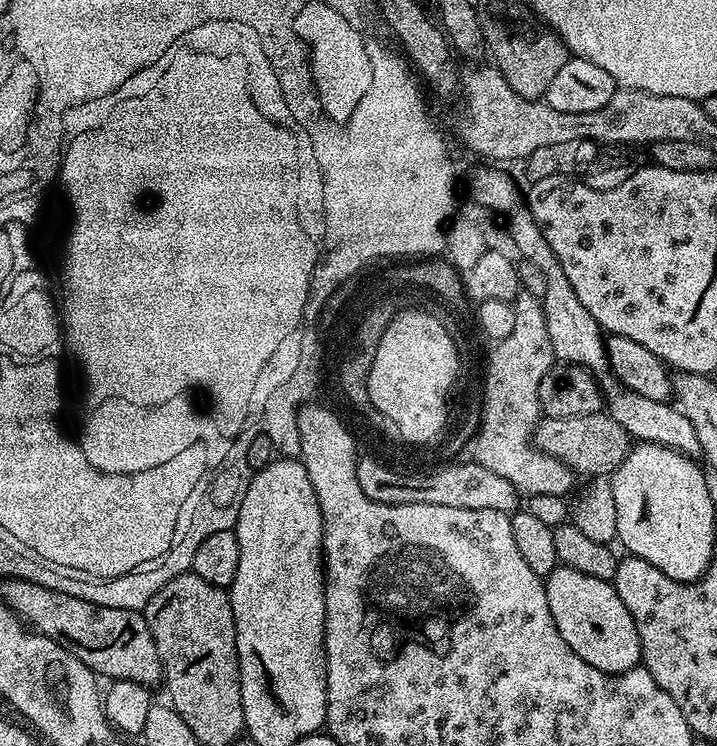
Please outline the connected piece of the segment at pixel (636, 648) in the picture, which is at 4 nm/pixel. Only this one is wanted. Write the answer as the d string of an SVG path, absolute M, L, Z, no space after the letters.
M557 566L543 581L554 626L558 626L558 634L566 638L566 646L570 646L582 662L590 662L590 666L613 674L641 663L638 626L634 626L634 618L630 618L630 610L626 610L622 598L618 598L611 580L590 578L590 574L582 574L582 570Z

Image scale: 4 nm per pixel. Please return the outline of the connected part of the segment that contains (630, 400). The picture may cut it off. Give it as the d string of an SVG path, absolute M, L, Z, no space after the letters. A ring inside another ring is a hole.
M484 167L488 168L476 168L473 170L472 177L468 180L468 192L472 195L474 203L481 204L482 207L489 208L492 212L501 212L502 215L508 216L508 236L512 239L513 246L524 255L523 259L527 263L538 266L538 270L542 270L542 278L546 278L546 290L542 297L542 303L544 306L544 317L546 318L546 332L550 334L550 346L552 347L553 357L565 365L584 368L585 371L599 378L600 386L604 389L604 403L607 415L612 416L614 422L618 422L618 426L622 426L622 430L626 430L633 441L646 444L660 444L664 448L680 452L683 456L699 457L701 450L698 434L694 434L694 426L690 426L690 418L686 418L686 414L682 414L675 403L668 400L642 398L642 394L634 394L634 390L630 390L627 386L620 383L615 376L609 374L605 333L602 331L600 323L594 318L594 314L590 314L590 310L586 310L586 306L582 306L582 302L578 302L578 294L574 294L574 286L570 286L570 280L566 278L566 274L562 274L562 266L554 252L550 250L550 246L546 242L538 222L532 217L532 212L529 208L522 206L522 188L520 192L519 186L500 169L503 167Z

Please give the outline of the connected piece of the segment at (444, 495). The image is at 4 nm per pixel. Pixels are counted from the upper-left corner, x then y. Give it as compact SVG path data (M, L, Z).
M372 460L356 462L356 477L362 494L374 502L383 504L433 504L434 506L462 506L466 510L498 510L513 513L521 507L520 491L506 478L494 474L494 470L486 470L486 466L475 462L468 464L444 464L425 476L412 472L407 476L404 472L395 472L391 463L384 468L380 464L372 464Z

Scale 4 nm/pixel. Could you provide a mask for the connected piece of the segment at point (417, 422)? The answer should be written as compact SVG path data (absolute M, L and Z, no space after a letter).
M405 307L403 310L397 311L392 317L392 321L386 326L386 334L384 335L384 344L378 345L376 352L376 363L370 368L370 392L372 400L376 400L379 408L384 408L386 418L389 425L393 429L400 431L400 436L404 440L409 440L412 444L424 444L427 440L435 441L438 437L440 429L440 420L444 420L444 399L448 393L448 380L452 380L452 372L456 372L456 352L452 352L452 339L444 336L444 328L440 328L440 323L436 320L428 320L428 316L423 316L421 312L412 312Z

